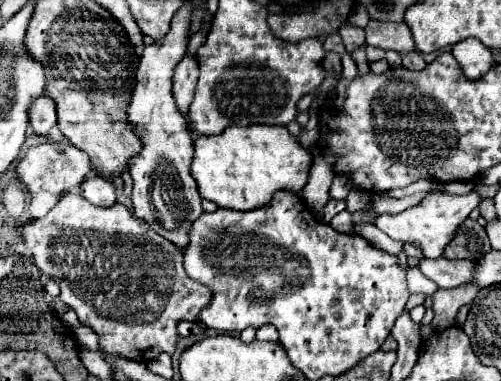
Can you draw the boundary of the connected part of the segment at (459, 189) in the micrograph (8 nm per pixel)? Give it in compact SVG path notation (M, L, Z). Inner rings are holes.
M454 181L454 183L450 183L450 185L438 185L438 187L434 187L432 191L448 191L448 193L464 195L464 193L468 193L468 191L474 189L474 187L476 187L476 183L460 183L460 181Z

